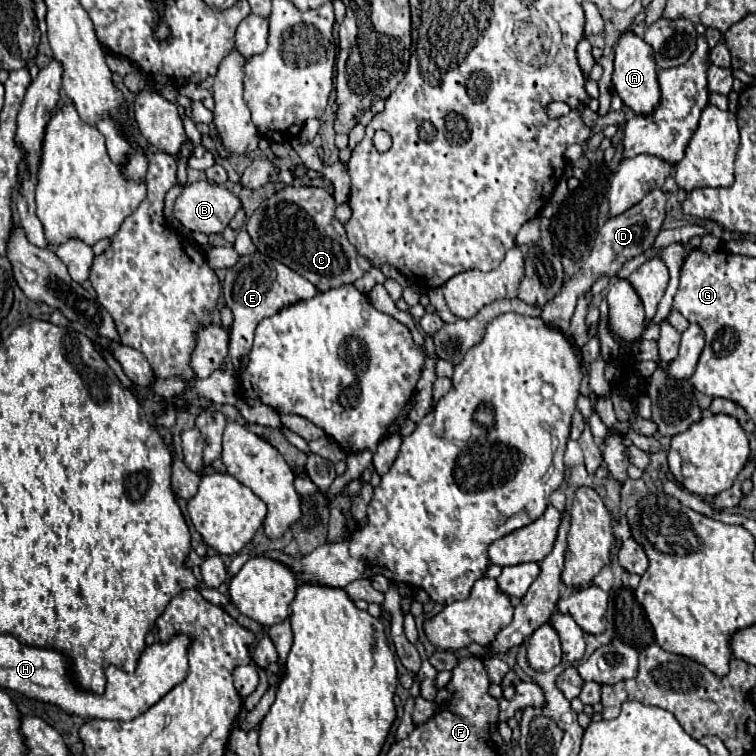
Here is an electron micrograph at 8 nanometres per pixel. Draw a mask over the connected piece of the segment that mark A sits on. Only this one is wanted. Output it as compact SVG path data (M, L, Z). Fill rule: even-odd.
M626 30L620 34L614 50L614 74L612 84L622 102L634 112L652 112L654 104L658 104L658 78L656 78L656 62L650 44L638 38L634 32Z

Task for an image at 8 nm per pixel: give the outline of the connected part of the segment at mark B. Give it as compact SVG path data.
M200 180L188 184L176 198L174 216L192 232L220 234L240 206L238 196L224 186Z

